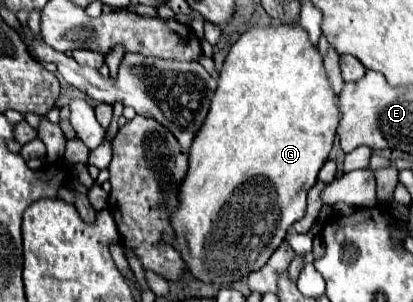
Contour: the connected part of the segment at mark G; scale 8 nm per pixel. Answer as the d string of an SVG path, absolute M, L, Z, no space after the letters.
M255 26L255 28L251 28L251 30L247 30L245 34L239 36L239 40L231 46L231 50L225 58L223 70L221 70L219 80L217 80L215 96L211 100L211 110L209 110L205 122L201 124L199 134L193 138L193 144L189 148L189 168L187 168L187 174L181 182L181 194L179 194L177 210L171 214L171 224L173 224L175 236L169 238L165 234L165 242L171 244L183 256L183 262L185 262L185 266L191 272L193 278L197 278L201 282L207 282L207 284L211 282L211 284L217 284L217 286L225 286L225 284L237 282L237 280L249 276L251 272L259 270L261 266L265 266L265 262L269 260L273 250L277 250L277 246L283 242L291 224L303 218L307 192L317 182L317 174L319 174L321 166L325 164L325 160L327 160L327 156L333 148L337 124L339 124L337 96L329 90L329 82L327 82L325 70L321 66L321 54L309 42L309 38L307 38L307 34L301 26L277 26L277 28Z

